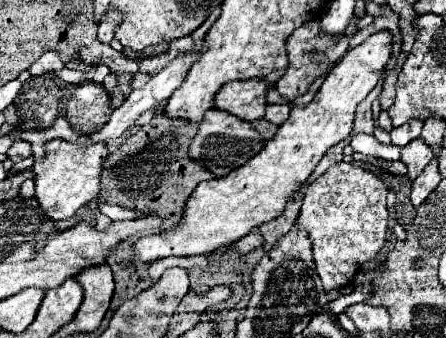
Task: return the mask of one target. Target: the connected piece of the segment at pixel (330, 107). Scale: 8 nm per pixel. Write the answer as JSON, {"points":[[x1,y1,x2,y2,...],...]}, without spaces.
{"points":[[378,32,378,34,372,34,364,44,360,44,360,46,352,48,350,52,346,52,344,58,328,72,328,76,324,78,324,82,322,82,318,94,314,96,314,100,310,104,302,106,302,108,292,106,290,118,278,128,276,136,266,142,266,146,260,154,256,154,252,160,248,160,244,166,236,168,232,174,228,174,224,178,214,178,214,180,208,180,204,184,198,184,196,192,188,198,188,204,186,204,184,218,182,218,180,226,176,226,172,230,164,230,162,234,152,234,152,236,140,238,134,244,134,254,142,262,154,262,154,260,168,258,168,256,210,254,218,248,224,248,224,246,230,246,230,244,238,242,252,228,262,226,262,224,278,218,284,212,284,206,290,200,290,196,294,192,298,192,300,186,308,180,308,176,314,172,314,168,318,166,318,162,326,154,326,150,352,134,354,110,356,110,358,102,362,102,368,96,368,92,376,86,378,78,384,72,384,66,388,62,388,58,390,58,390,46,392,46,390,38,392,38,390,32]]}

